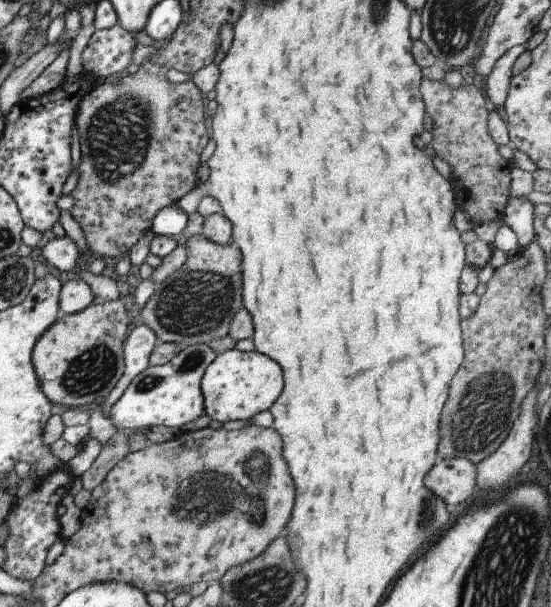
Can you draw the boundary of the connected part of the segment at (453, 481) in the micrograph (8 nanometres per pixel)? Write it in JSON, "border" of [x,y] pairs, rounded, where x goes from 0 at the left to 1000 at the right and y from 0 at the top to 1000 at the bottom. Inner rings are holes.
{"border":[[[804,756],[779,776],[779,783],[771,783],[771,802],[804,822],[804,829],[829,832],[855,819],[862,773],[844,756]]]}

